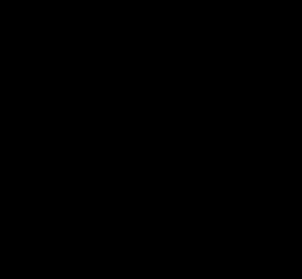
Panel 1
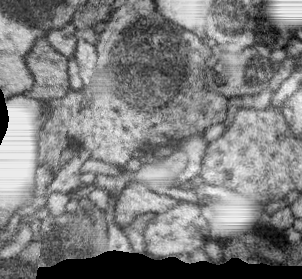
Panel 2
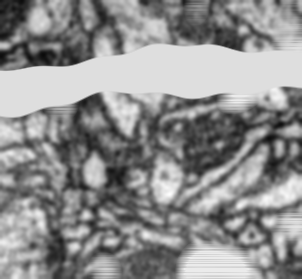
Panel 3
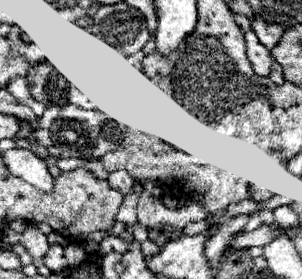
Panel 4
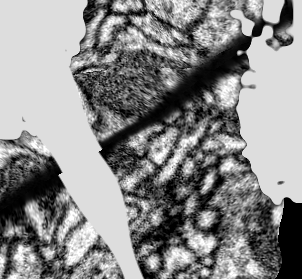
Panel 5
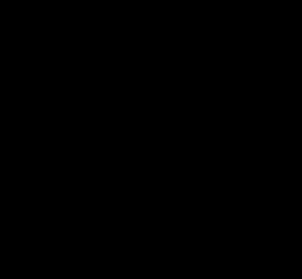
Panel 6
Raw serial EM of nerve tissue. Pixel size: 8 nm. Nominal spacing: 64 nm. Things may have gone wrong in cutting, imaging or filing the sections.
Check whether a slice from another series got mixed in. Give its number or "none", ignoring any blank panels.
none

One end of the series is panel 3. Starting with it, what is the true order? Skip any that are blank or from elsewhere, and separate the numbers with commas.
3, 5, 4, 2

